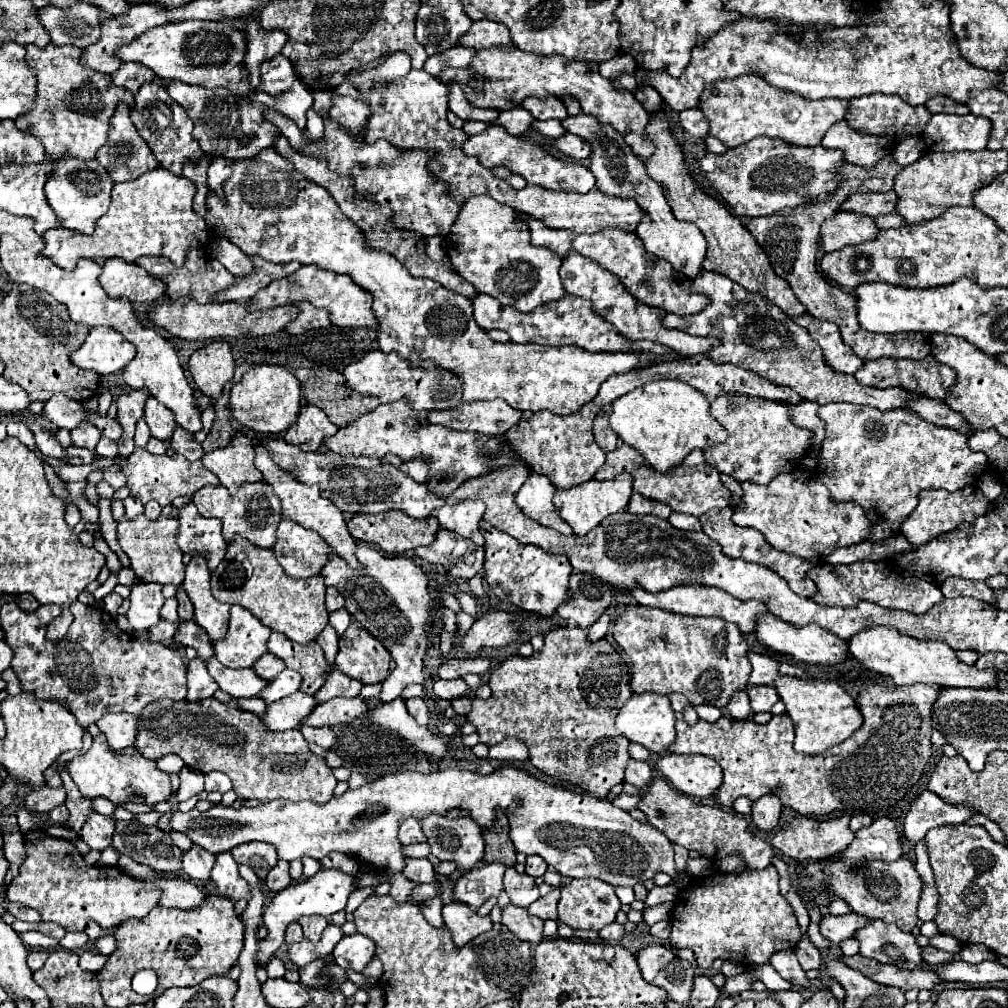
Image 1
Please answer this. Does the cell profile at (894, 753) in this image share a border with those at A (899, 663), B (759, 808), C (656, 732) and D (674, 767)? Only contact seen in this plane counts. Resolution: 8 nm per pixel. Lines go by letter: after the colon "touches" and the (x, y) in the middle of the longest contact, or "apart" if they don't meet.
A: touches (920, 682)
B: touches (769, 794)
C: touches (674, 737)
D: touches (706, 756)

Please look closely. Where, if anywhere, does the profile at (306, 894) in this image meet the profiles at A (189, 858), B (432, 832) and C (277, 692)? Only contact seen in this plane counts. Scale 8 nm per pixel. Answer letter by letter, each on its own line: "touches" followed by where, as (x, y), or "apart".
A: apart
B: apart
C: apart

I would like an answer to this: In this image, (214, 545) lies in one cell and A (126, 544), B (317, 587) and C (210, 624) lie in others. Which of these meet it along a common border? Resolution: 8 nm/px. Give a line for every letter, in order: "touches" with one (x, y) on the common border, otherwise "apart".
A: touches (177, 536)
B: touches (222, 557)
C: touches (205, 560)

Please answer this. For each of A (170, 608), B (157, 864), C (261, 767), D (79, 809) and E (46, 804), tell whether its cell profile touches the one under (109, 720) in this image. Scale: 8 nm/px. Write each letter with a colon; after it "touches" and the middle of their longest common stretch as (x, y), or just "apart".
A: apart
B: apart
C: touches (138, 730)
D: apart
E: apart

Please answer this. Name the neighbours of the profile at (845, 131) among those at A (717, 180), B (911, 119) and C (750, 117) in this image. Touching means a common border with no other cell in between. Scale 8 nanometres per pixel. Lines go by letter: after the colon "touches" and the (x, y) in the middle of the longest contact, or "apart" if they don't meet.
A: touches (835, 149)
B: touches (867, 132)
C: touches (828, 129)

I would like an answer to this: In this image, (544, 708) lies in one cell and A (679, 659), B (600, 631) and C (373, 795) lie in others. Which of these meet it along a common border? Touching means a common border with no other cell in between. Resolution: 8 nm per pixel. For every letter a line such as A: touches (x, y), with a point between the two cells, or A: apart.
A: touches (628, 665)
B: touches (592, 641)
C: touches (592, 794)

